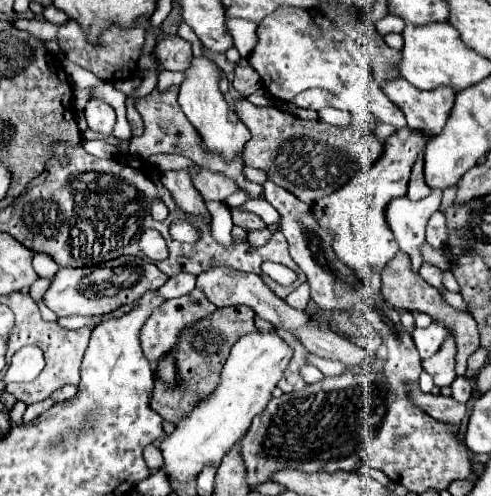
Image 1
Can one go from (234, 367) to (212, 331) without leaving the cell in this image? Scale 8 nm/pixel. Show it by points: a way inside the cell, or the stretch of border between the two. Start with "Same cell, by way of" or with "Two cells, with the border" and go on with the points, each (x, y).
Two cells, with the border (208, 397), (219, 383), (221, 370), (229, 357), (231, 348), (245, 334), (258, 330)

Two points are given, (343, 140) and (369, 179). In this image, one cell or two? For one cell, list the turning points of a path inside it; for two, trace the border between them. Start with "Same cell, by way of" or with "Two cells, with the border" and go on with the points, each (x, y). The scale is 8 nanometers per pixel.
Two cells, with the border (318, 200), (333, 194), (335, 190), (340, 190), (354, 175), (357, 175), (357, 172), (362, 172), (376, 164), (384, 154), (383, 142)

